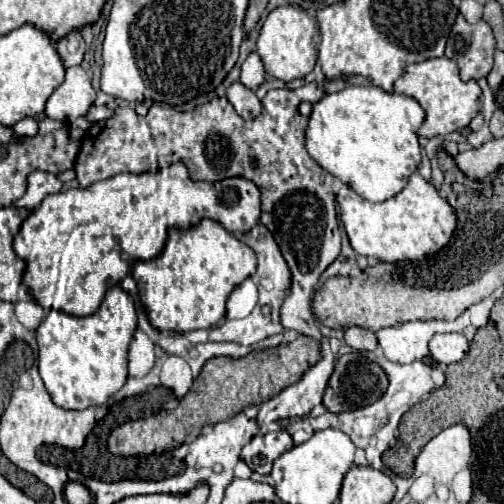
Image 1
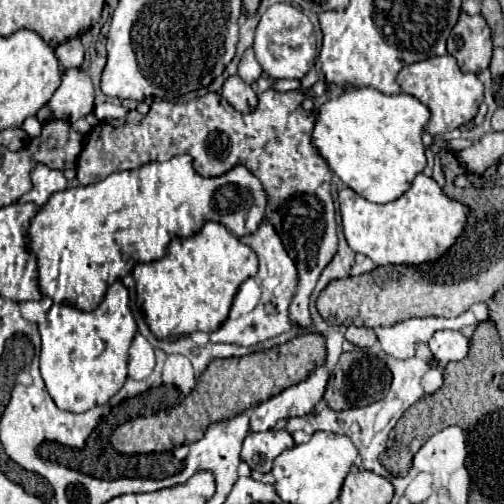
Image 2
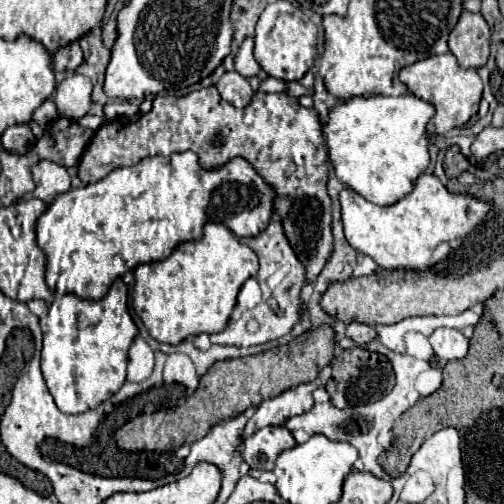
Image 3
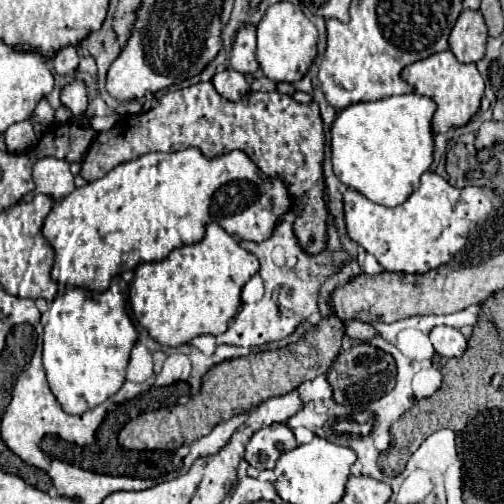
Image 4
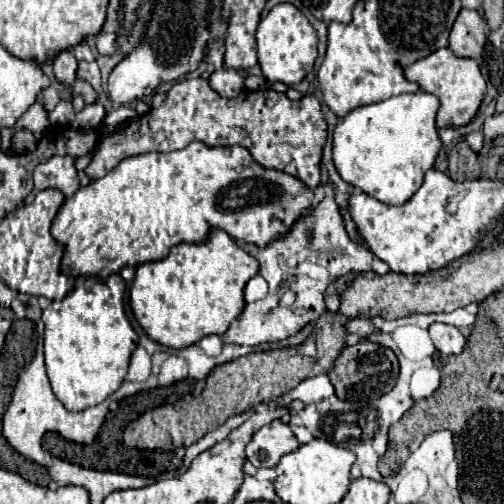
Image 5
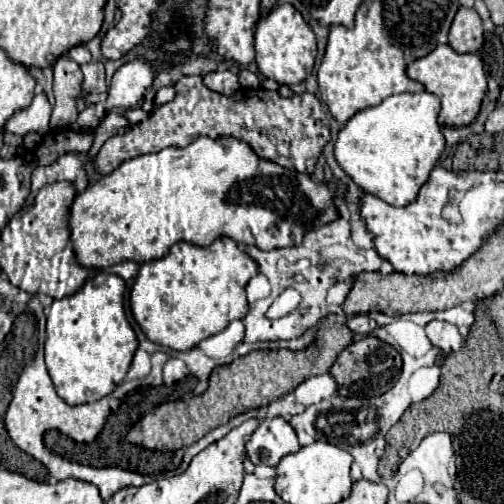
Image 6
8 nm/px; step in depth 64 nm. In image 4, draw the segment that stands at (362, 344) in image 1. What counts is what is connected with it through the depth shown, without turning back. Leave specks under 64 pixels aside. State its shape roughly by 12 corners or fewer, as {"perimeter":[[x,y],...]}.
{"perimeter":[[348,320],[346,334],[358,342],[376,336],[372,324]]}

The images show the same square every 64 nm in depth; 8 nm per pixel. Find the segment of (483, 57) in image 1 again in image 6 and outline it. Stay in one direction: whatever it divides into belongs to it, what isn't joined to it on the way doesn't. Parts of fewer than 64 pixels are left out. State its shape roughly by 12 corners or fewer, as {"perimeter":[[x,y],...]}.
{"perimeter":[[460,6],[448,44],[464,54],[482,46],[482,20]]}

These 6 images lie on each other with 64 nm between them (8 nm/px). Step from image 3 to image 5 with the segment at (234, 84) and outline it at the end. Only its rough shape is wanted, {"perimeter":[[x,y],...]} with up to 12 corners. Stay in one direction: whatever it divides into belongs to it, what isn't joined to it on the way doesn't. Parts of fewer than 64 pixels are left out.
{"perimeter":[[228,68],[208,78],[212,90],[236,98],[244,90],[244,78]]}

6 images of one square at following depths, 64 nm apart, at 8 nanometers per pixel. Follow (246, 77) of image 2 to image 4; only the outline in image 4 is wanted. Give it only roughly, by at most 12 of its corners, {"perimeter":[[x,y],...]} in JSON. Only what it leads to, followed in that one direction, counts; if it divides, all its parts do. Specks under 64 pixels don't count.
{"perimeter":[[256,26],[236,32],[228,66],[256,72]]}

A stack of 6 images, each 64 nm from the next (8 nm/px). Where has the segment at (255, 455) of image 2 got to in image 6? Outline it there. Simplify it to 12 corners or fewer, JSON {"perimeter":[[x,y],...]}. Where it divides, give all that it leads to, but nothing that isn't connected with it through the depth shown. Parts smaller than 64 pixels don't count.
{"perimeter":[[264,418],[246,444],[252,464],[276,466],[298,452],[294,428]]}

